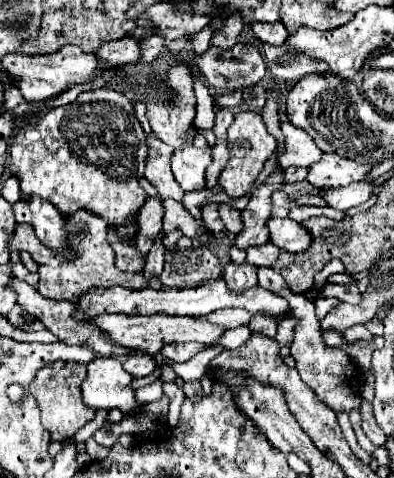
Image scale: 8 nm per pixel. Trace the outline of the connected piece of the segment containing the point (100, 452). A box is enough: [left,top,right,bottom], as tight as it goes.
[85,437,110,461]

